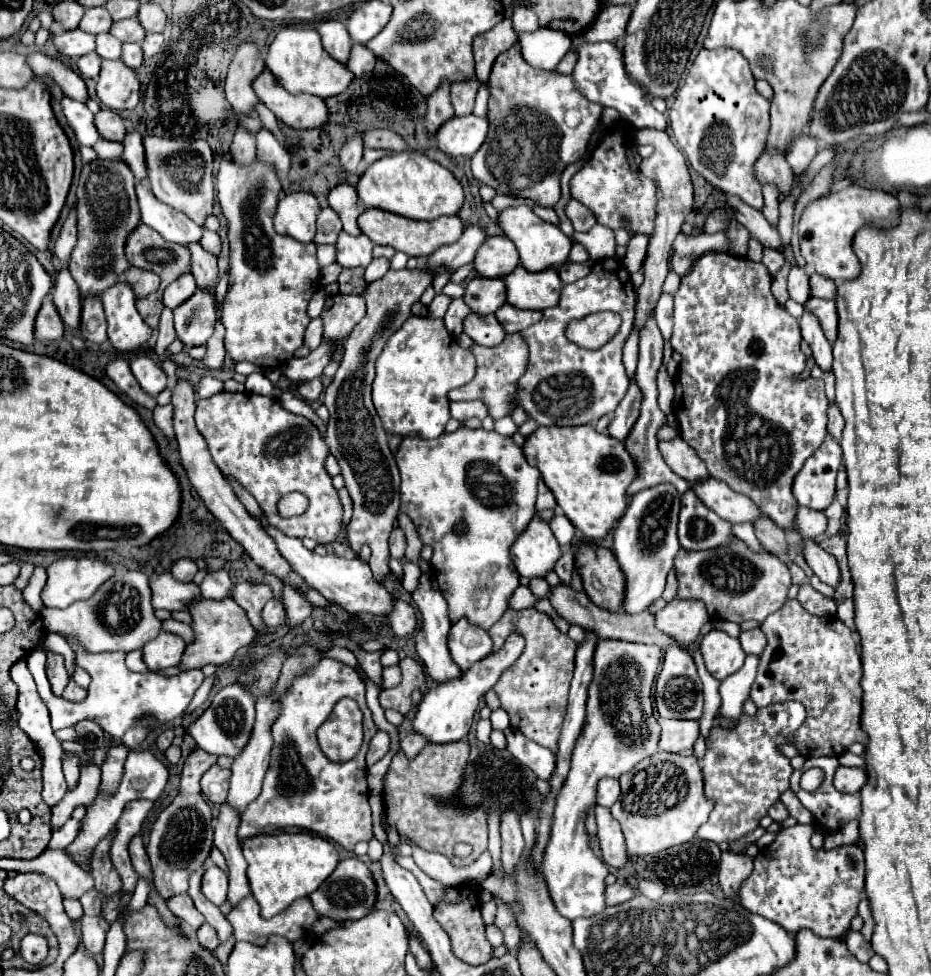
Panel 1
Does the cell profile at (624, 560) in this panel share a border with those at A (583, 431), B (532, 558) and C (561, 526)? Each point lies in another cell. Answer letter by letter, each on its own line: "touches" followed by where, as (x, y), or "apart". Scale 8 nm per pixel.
A: touches (621, 514)
B: apart
C: apart

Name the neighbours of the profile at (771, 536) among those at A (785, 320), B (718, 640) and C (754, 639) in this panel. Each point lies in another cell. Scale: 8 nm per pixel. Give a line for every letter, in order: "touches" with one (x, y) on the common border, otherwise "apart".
A: touches (775, 523)
B: apart
C: apart

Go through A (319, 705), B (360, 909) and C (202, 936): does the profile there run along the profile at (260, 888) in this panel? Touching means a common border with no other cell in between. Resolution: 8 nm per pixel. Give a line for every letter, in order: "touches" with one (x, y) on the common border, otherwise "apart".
A: touches (302, 830)
B: touches (324, 879)
C: apart

